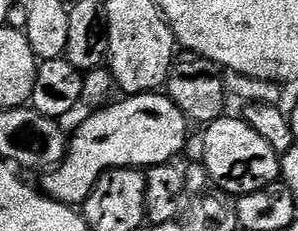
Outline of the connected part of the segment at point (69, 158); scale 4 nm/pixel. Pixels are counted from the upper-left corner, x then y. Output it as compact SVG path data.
M152 93L120 100L120 103L112 102L92 110L91 116L76 129L75 135L73 131L63 162L42 176L44 195L59 203L81 205L106 171L118 167L148 169L179 159L177 157L187 143L189 121L172 99L166 93Z

